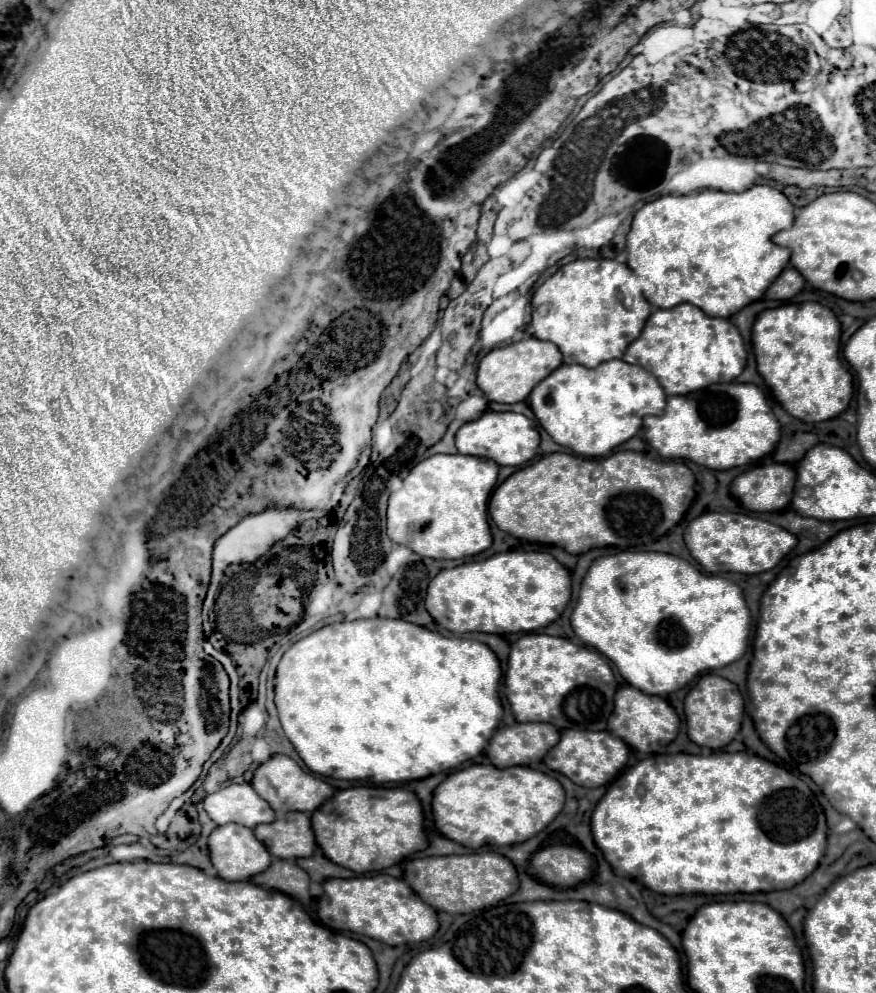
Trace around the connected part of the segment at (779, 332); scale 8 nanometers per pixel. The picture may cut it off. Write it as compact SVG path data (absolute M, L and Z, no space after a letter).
M813 301L785 303L775 309L765 309L757 315L753 325L753 353L757 359L757 371L789 415L807 423L817 423L833 419L847 409L853 397L853 379L839 359L839 337L841 329L835 313Z

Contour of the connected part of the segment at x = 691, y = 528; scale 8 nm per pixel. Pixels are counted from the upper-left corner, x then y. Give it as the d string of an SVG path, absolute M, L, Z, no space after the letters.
M707 511L695 517L687 525L683 537L691 557L707 573L763 573L773 569L797 545L797 537L783 527L757 517L729 511Z

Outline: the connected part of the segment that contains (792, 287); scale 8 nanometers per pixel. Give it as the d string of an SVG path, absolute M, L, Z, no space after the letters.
M785 267L785 271L781 271L781 275L769 285L769 291L765 291L765 299L789 301L801 291L803 285L805 279L799 275L799 271L793 267Z

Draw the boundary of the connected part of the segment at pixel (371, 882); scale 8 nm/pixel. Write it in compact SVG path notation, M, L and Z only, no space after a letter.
M391 875L323 881L323 895L317 903L317 917L329 929L353 931L393 947L427 941L439 929L437 911L417 899L417 895L403 879L395 879Z

